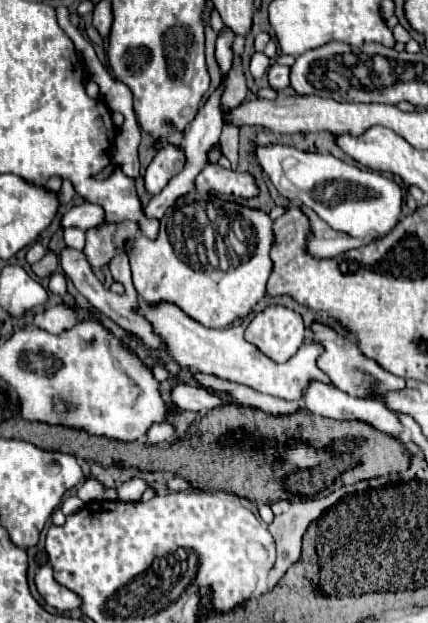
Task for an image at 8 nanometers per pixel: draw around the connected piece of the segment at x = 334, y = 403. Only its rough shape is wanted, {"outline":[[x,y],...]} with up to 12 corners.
{"outline":[[310,380],[302,406],[318,416],[362,420],[400,438],[398,418],[380,402]]}

